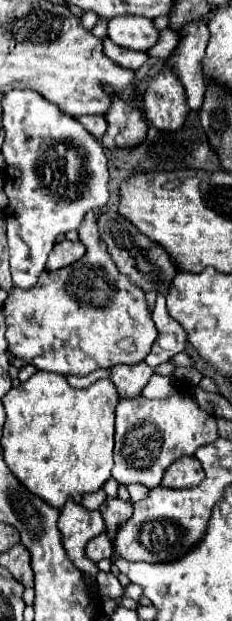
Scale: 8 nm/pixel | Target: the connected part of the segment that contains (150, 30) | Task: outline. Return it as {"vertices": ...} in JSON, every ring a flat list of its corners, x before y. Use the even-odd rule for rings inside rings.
{"vertices":[[119,17,119,19,111,19,109,23,109,31,107,35,111,37,113,43,117,43,119,47,125,49,133,49,133,51,149,51,157,39,159,39,159,31,155,29,155,23,151,19,145,17]]}

